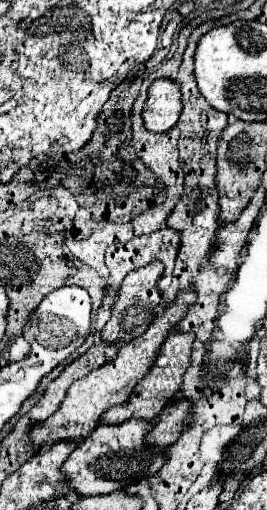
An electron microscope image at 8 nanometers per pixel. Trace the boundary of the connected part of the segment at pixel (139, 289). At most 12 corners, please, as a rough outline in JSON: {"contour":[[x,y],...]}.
{"contour":[[162,261],[124,279],[102,337],[142,335],[160,311]]}

